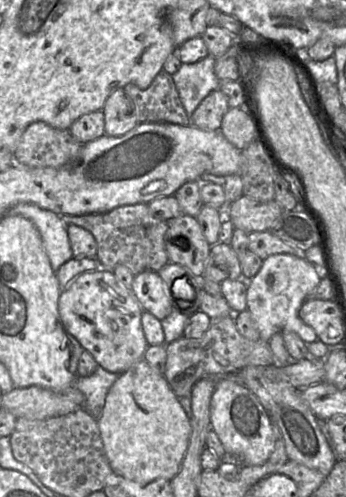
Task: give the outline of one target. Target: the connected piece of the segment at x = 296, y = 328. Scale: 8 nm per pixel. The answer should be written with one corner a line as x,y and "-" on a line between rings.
273,254
263,260
258,273
247,281
247,309
251,312
256,328
259,331
260,339
269,342
271,337
282,331
293,331
297,333
305,343
312,343
318,340
315,331
305,324
299,317
299,310
306,301
307,295
319,284
321,278
316,267
305,258
291,254

